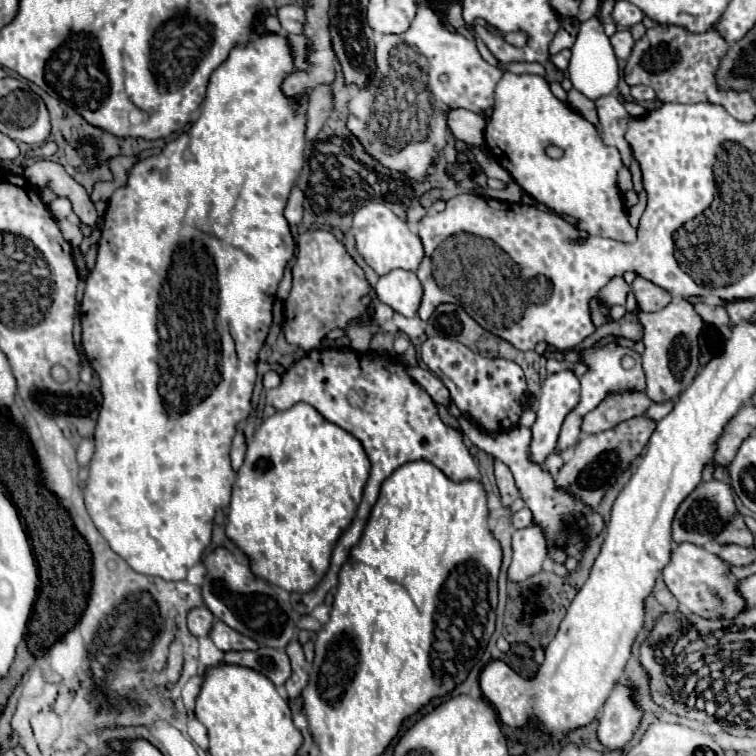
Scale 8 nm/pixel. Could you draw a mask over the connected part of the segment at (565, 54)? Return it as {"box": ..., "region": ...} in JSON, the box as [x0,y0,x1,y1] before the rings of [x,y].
{"box":[550,49,571,71],"region":[[[563,49],[561,53],[550,57],[551,63],[553,63],[557,69],[561,69],[561,71],[565,71],[565,69],[569,67],[569,59],[571,59],[571,51],[569,51],[569,49]]]}

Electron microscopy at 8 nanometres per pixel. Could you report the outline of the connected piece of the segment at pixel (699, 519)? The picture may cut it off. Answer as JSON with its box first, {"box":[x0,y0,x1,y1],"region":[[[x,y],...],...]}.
{"box":[673,481,737,545],"region":[[[701,481],[693,493],[679,505],[673,519],[673,541],[675,543],[693,543],[693,545],[709,545],[715,541],[717,533],[725,529],[725,525],[737,515],[733,491],[725,481]]]}

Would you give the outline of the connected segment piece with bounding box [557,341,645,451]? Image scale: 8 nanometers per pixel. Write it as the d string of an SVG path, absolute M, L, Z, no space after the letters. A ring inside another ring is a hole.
M615 341L603 345L603 347L591 347L591 349L583 349L581 351L581 361L583 365L587 365L587 373L579 379L581 381L581 399L577 403L577 407L565 417L563 427L561 427L561 435L559 435L559 447L565 451L569 447L573 447L579 441L581 435L581 419L593 411L601 401L605 401L607 395L617 395L617 393L635 393L635 391L645 391L645 371L643 371L643 361L641 355L635 349L623 347ZM631 357L635 363L633 367L623 367L623 359Z

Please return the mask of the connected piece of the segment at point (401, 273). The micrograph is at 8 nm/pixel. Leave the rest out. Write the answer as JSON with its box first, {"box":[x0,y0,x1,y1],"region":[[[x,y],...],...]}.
{"box":[373,269,421,317],"region":[[[395,269],[383,277],[379,277],[375,285],[373,301],[389,305],[393,311],[413,317],[417,315],[417,305],[421,303],[421,283],[413,271]]]}

